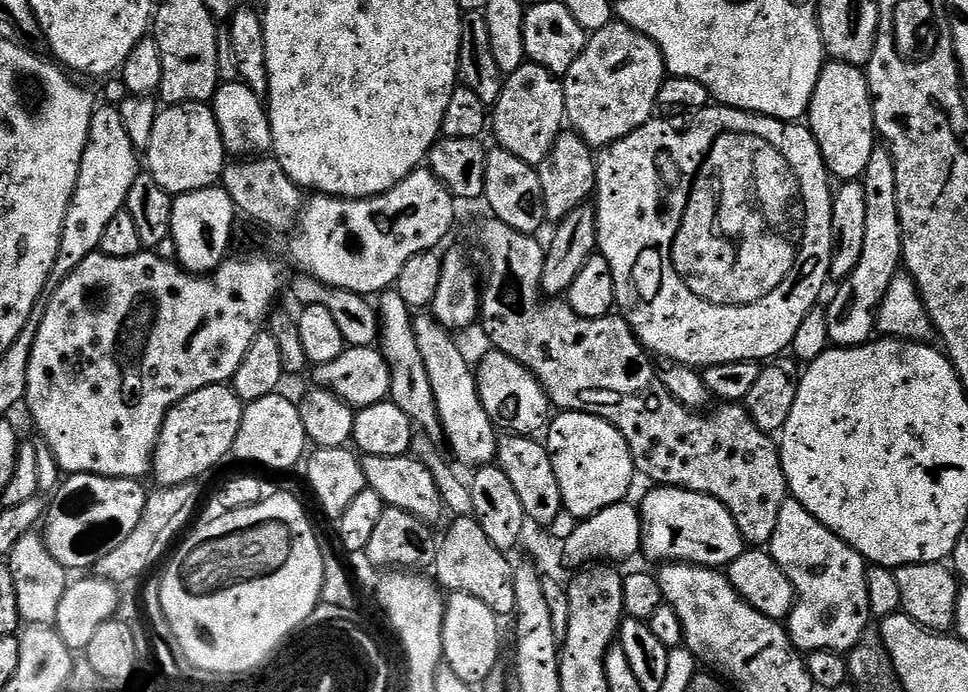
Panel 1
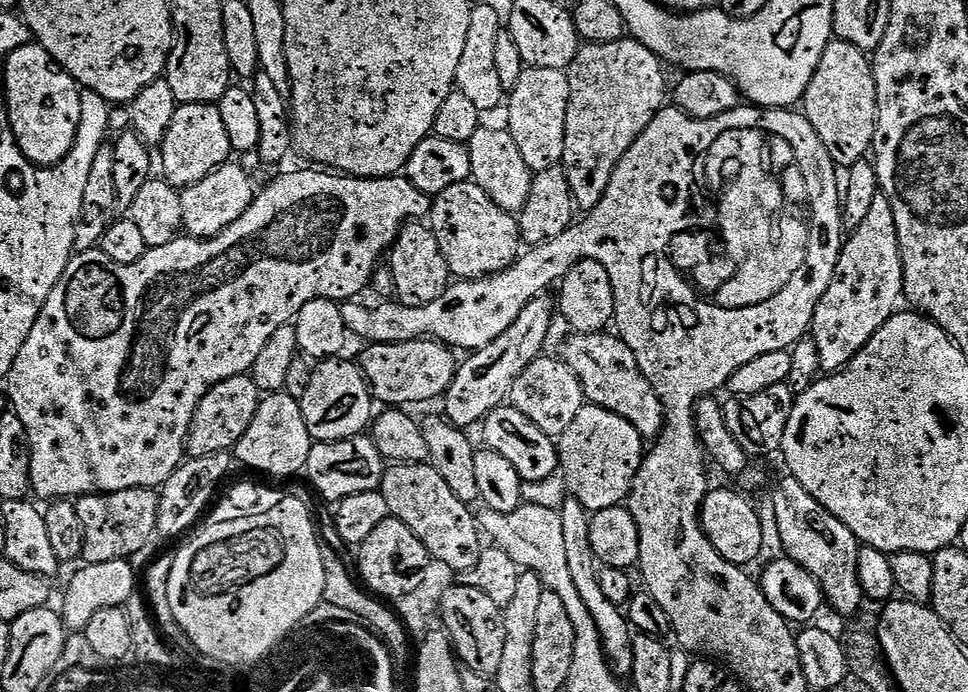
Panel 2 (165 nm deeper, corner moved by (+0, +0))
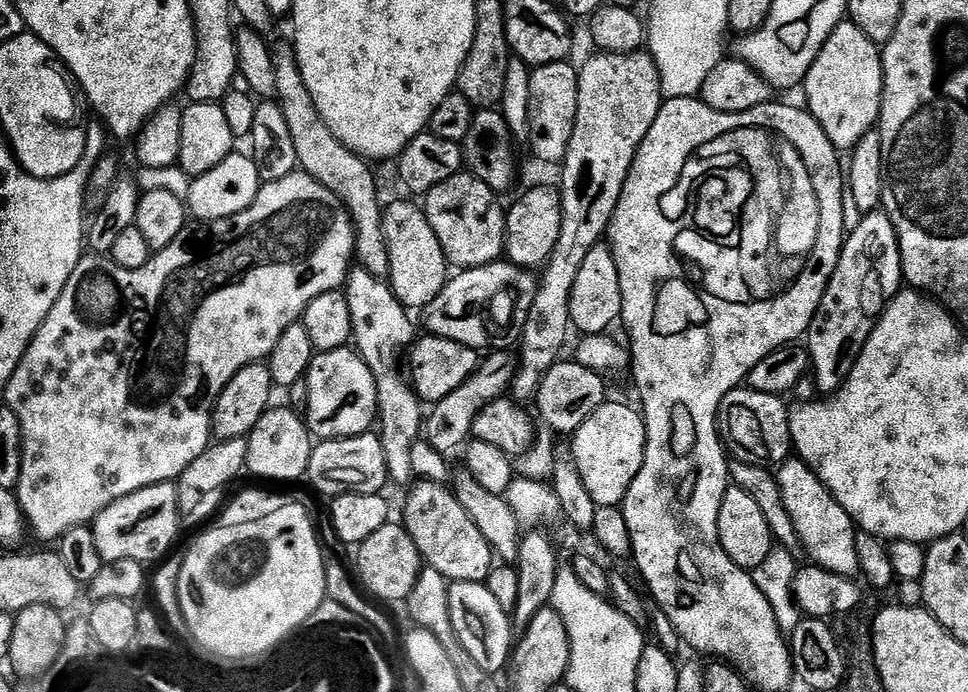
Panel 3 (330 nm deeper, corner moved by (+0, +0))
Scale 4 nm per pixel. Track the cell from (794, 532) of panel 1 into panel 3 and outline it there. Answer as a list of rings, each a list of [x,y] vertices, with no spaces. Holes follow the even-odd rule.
[[[789,458],[779,465],[775,478],[782,490],[782,502],[786,502],[794,528],[798,530],[798,536],[808,551],[808,560],[838,575],[855,577],[860,571],[856,549],[858,529],[846,510],[838,506],[828,487],[814,474],[812,467],[799,458]]]

